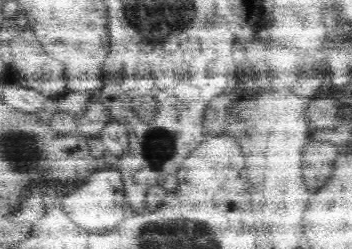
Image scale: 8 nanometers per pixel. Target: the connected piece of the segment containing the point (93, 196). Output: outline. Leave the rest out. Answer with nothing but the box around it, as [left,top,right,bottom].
[65,168,132,232]

